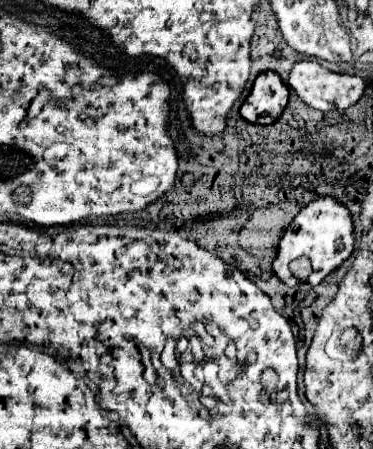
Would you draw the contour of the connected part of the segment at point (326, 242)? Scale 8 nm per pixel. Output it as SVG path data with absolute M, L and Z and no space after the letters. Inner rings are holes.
M328 196L316 198L298 212L298 216L292 220L288 230L284 232L282 240L278 242L278 254L272 262L272 268L274 268L274 274L286 286L298 288L298 278L290 272L288 266L292 260L306 256L312 262L312 274L308 276L306 282L310 286L316 286L352 254L352 248L354 248L354 226L352 226L350 210L334 198L328 198Z

